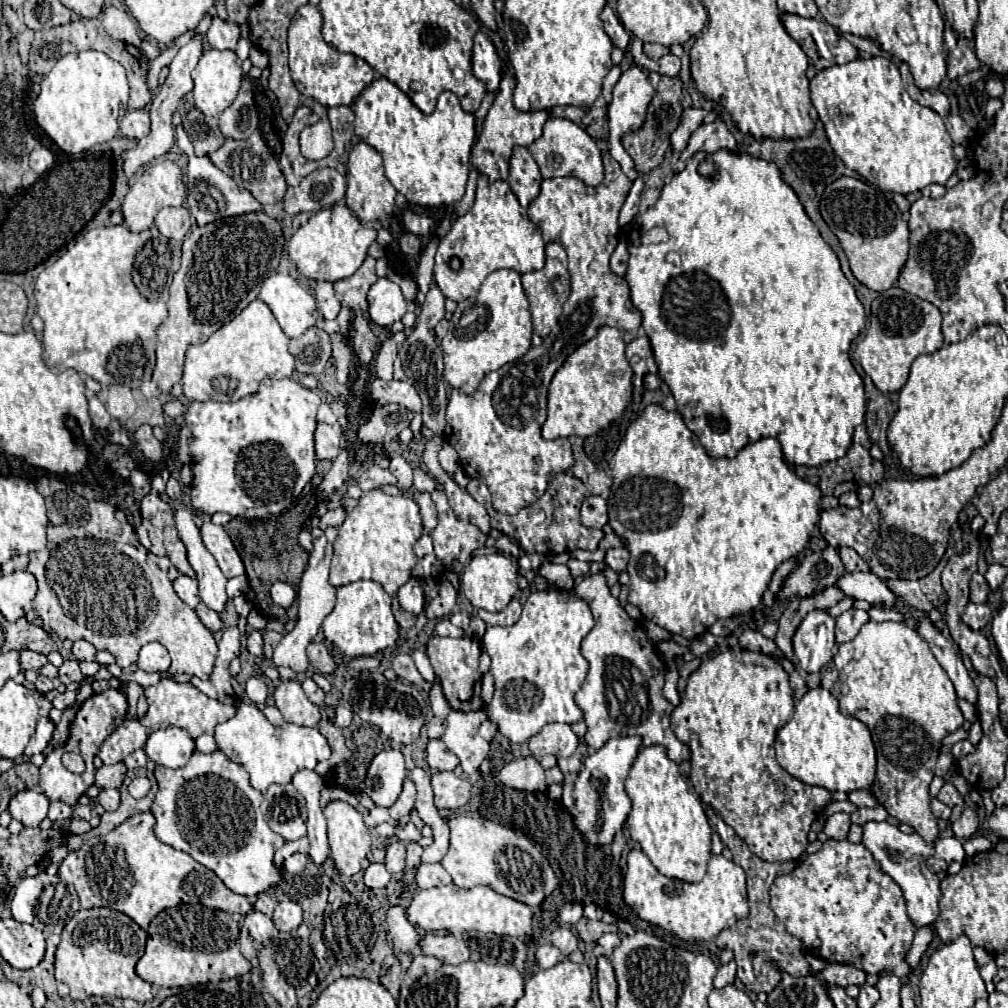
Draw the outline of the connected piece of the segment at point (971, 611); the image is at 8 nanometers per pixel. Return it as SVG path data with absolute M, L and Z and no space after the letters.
M969 602L963 614L963 622L973 630L983 630L985 624L991 620L991 608L987 604L973 604Z

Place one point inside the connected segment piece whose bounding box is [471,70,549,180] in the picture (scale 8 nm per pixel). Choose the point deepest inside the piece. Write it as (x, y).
(504, 126)

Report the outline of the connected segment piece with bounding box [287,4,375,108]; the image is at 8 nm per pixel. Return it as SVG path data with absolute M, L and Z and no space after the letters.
M305 4L295 12L287 35L291 78L303 96L313 98L327 108L343 106L343 104L349 106L357 100L363 88L367 88L375 80L375 70L363 58L341 56L341 52L325 44L325 40L321 38L321 22L323 18L317 6Z

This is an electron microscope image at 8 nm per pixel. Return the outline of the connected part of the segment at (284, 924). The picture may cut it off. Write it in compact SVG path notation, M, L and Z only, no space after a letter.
M281 900L275 908L275 916L273 916L275 928L281 932L291 932L295 928L299 928L301 924L301 906L291 902L291 900Z

